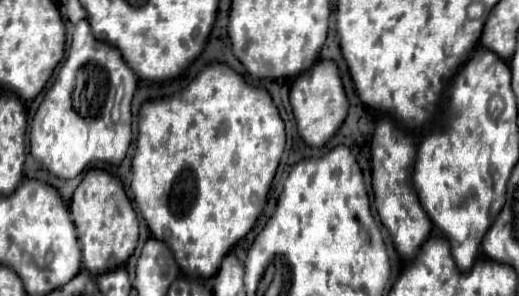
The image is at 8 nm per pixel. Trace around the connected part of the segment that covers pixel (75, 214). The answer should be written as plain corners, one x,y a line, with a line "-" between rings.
89,170
71,198
69,212
77,228
77,238
83,252
83,266
93,276
101,276
109,270
125,266
139,242
139,222
123,190
123,184
117,178
103,170

